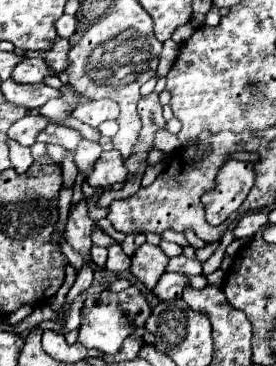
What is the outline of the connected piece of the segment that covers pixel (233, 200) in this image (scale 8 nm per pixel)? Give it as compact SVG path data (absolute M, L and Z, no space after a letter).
M235 159L227 161L227 165L223 165L223 171L219 171L215 191L203 195L207 223L219 225L233 211L237 211L239 205L245 201L253 181L255 173L251 171L251 163Z

